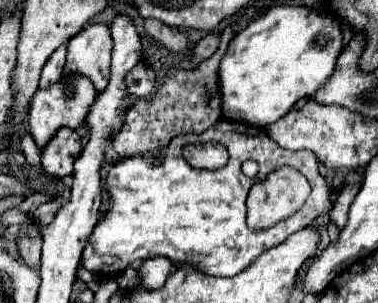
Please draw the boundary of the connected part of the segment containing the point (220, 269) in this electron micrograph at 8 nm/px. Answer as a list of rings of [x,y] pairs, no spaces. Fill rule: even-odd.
[[[219,120],[215,126],[205,130],[203,134],[183,134],[179,138],[173,138],[167,146],[167,156],[161,166],[153,166],[151,158],[121,158],[109,168],[107,174],[107,192],[111,198],[111,206],[105,212],[105,218],[99,220],[87,240],[87,246],[83,248],[81,262],[79,266],[101,276],[117,276],[121,274],[129,264],[135,260],[149,260],[157,256],[165,256],[173,264],[191,264],[199,272],[207,276],[235,276],[241,270],[245,270],[259,254],[269,250],[271,246],[277,246],[285,242],[293,232],[309,226],[319,214],[325,214],[331,210],[331,200],[329,200],[329,186],[327,180],[319,174],[317,170],[317,158],[311,150],[285,150],[279,144],[275,144],[265,130],[257,130],[255,126],[247,126],[243,122],[229,122],[229,120]],[[191,142],[219,142],[227,148],[229,152],[229,162],[219,168],[219,170],[195,170],[191,168],[185,158],[183,158],[183,146]],[[245,160],[255,160],[259,164],[259,176],[257,178],[247,178],[241,172],[241,164]],[[281,166],[291,166],[299,170],[307,182],[311,184],[311,194],[297,210],[293,216],[283,220],[283,233],[281,233],[281,223],[276,224],[273,229],[253,230],[247,226],[247,194],[253,184],[263,182],[273,170]]]

